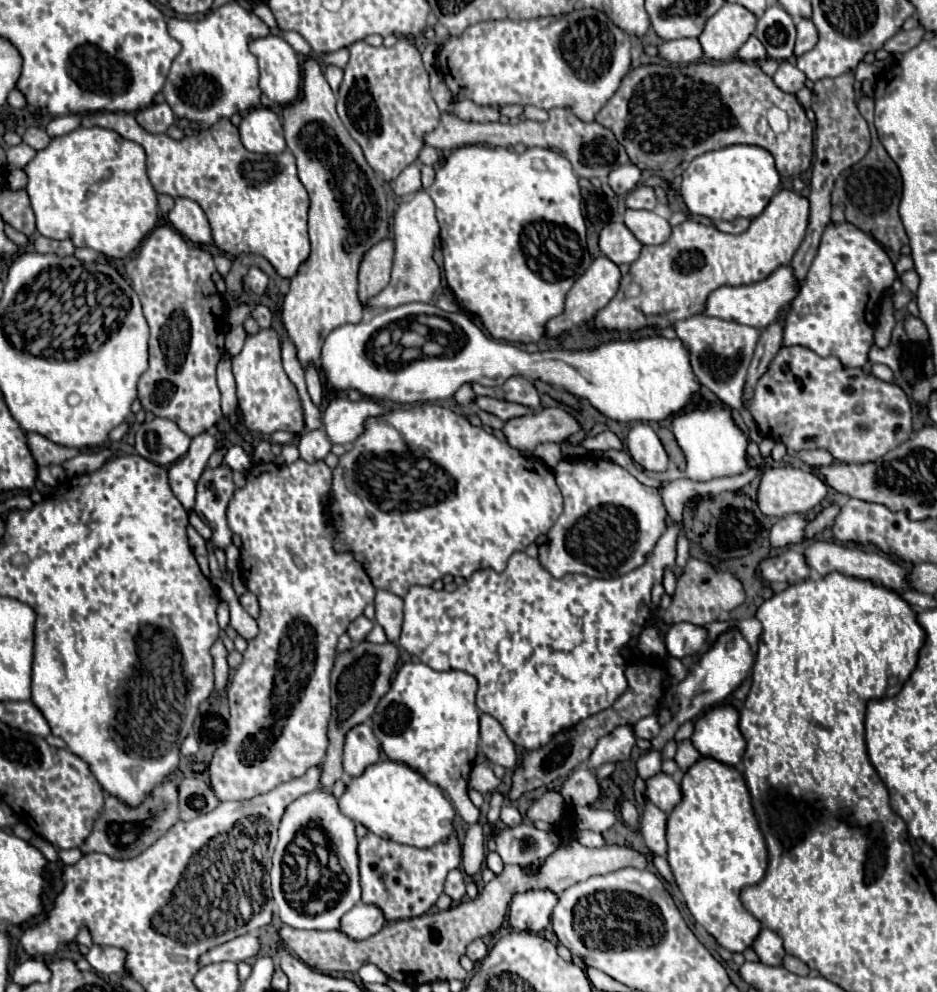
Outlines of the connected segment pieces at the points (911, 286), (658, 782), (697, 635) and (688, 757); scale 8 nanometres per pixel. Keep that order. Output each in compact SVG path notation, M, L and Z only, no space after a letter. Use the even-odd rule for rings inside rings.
M908 270L908 272L904 272L904 274L900 276L900 282L902 282L902 286L908 288L910 292L916 292L916 290L918 290L918 284L920 284L920 278L918 278L918 274L916 274L914 270Z
M660 772L646 782L646 798L654 802L662 812L670 814L682 802L682 788L672 776Z
M682 622L682 624L674 624L666 636L664 636L664 644L666 644L666 650L670 656L674 658L686 658L690 654L700 653L705 650L707 646L707 632L704 632L704 628L700 626L690 626L688 622ZM686 646L693 646L693 652L688 652Z
M684 740L684 742L678 744L678 752L676 752L674 762L678 764L678 768L680 768L682 772L686 772L686 770L688 770L690 766L694 766L698 760L700 760L700 754L698 754L698 750L692 746L690 740Z

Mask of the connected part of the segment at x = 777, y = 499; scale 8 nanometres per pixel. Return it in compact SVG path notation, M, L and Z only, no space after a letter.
M766 468L758 486L758 508L766 516L786 516L792 512L808 512L826 496L826 484L812 472L800 468Z

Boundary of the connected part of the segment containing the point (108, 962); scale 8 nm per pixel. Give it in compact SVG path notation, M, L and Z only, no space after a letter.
M94 944L90 948L90 952L86 954L86 960L90 962L90 966L96 972L102 974L114 974L114 972L124 972L124 964L126 964L126 950L116 948L116 946L100 946Z

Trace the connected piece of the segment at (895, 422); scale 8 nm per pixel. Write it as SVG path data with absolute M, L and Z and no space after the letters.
M782 346L778 358L774 358L770 370L754 390L750 412L764 438L782 442L788 450L824 448L838 462L846 464L872 462L886 454L886 450L902 444L912 432L910 400L900 386L882 382L876 376L866 376L862 370L842 370L838 358L820 358L812 350L802 350L802 346Z

